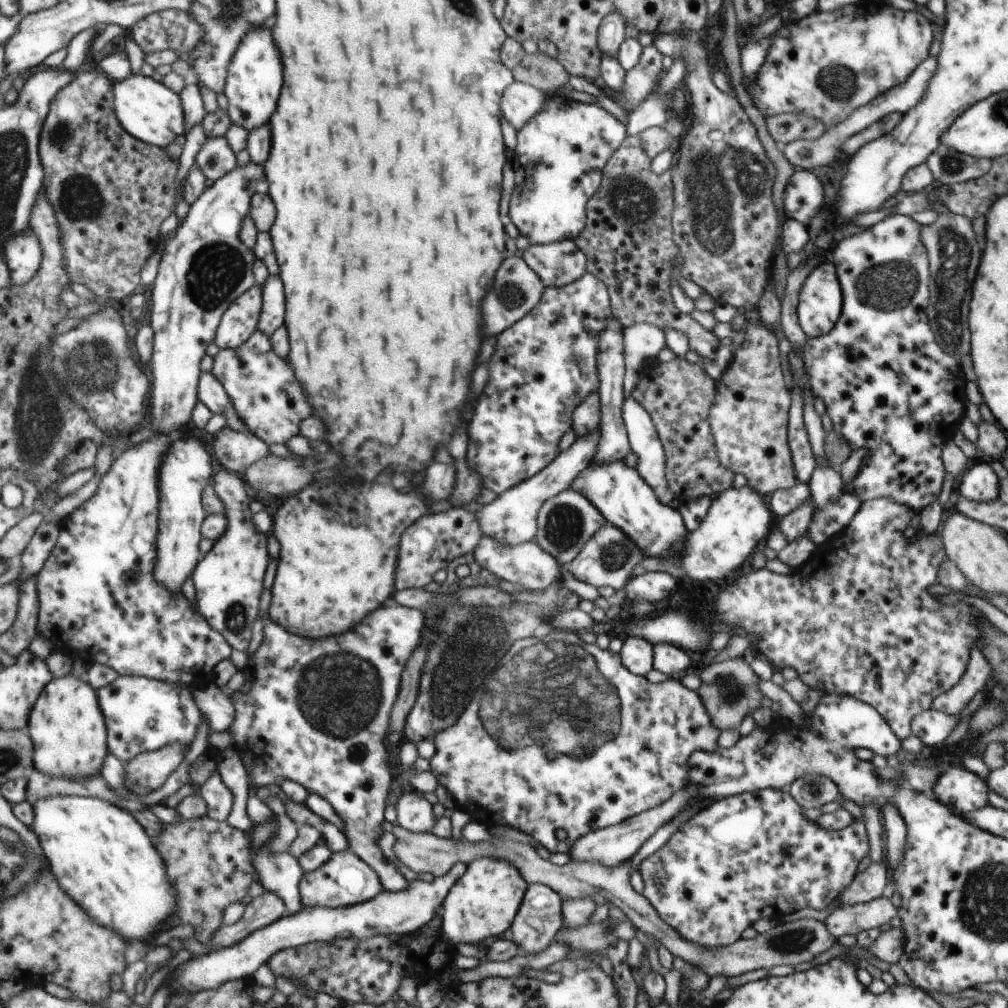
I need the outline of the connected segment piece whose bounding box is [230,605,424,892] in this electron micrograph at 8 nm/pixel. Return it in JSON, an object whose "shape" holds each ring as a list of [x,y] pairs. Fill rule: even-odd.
{"shape":[[[401,606],[379,607],[366,616],[342,640],[314,640],[284,629],[269,620],[265,640],[254,659],[251,659],[255,678],[246,692],[231,694],[236,710],[236,721],[230,730],[237,750],[245,756],[252,787],[281,785],[286,780],[301,783],[310,793],[327,798],[346,822],[350,850],[356,853],[382,877],[384,890],[400,892],[408,882],[398,870],[384,860],[376,840],[382,834],[384,806],[392,774],[388,768],[388,752],[384,738],[388,733],[388,716],[394,710],[400,674],[408,658],[416,652],[420,642],[424,616],[420,610]]]}

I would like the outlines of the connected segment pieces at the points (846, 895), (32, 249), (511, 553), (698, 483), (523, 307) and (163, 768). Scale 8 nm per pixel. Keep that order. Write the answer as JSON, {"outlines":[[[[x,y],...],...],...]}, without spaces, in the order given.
{"outlines":[[[[871,862],[870,866],[864,872],[860,872],[852,880],[852,884],[843,890],[843,895],[839,896],[839,899],[841,904],[848,906],[867,903],[882,897],[882,892],[888,883],[886,866],[882,862]]],[[[34,228],[16,236],[10,235],[4,254],[7,256],[13,285],[30,284],[43,267],[44,246]]],[[[484,535],[472,554],[482,569],[500,576],[500,579],[522,584],[532,591],[545,590],[561,579],[561,573],[558,571],[560,563],[535,540],[518,545],[506,545],[494,537]]],[[[676,357],[652,370],[640,372],[639,382],[631,394],[648,411],[655,424],[665,452],[668,488],[680,504],[698,497],[716,498],[716,494],[722,494],[732,486],[734,474],[720,464],[708,422],[708,411],[718,387],[718,382],[709,377],[701,365]]],[[[514,255],[504,260],[495,276],[492,289],[488,292],[488,296],[484,296],[484,304],[482,304],[484,328],[488,330],[488,336],[499,335],[503,330],[524,318],[538,305],[544,290],[545,287],[540,278],[528,267],[523,258]]],[[[173,743],[167,748],[138,756],[127,764],[127,788],[140,797],[163,788],[170,776],[185,762],[189,749],[183,743]]]]}

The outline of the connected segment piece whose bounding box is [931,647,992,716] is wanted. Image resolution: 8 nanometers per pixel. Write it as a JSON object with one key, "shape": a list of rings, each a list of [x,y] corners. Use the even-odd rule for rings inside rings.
{"shape":[[[978,647],[972,648],[972,658],[968,663],[966,674],[954,688],[935,698],[931,708],[950,716],[958,716],[976,693],[986,686],[990,675],[992,675],[992,669],[986,662],[983,652],[980,652]]]}

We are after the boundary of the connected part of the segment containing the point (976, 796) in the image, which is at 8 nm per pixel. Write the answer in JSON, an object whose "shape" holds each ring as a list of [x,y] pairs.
{"shape":[[[950,766],[940,774],[932,792],[956,813],[968,814],[989,805],[988,788],[986,781],[976,773],[963,766]]]}

